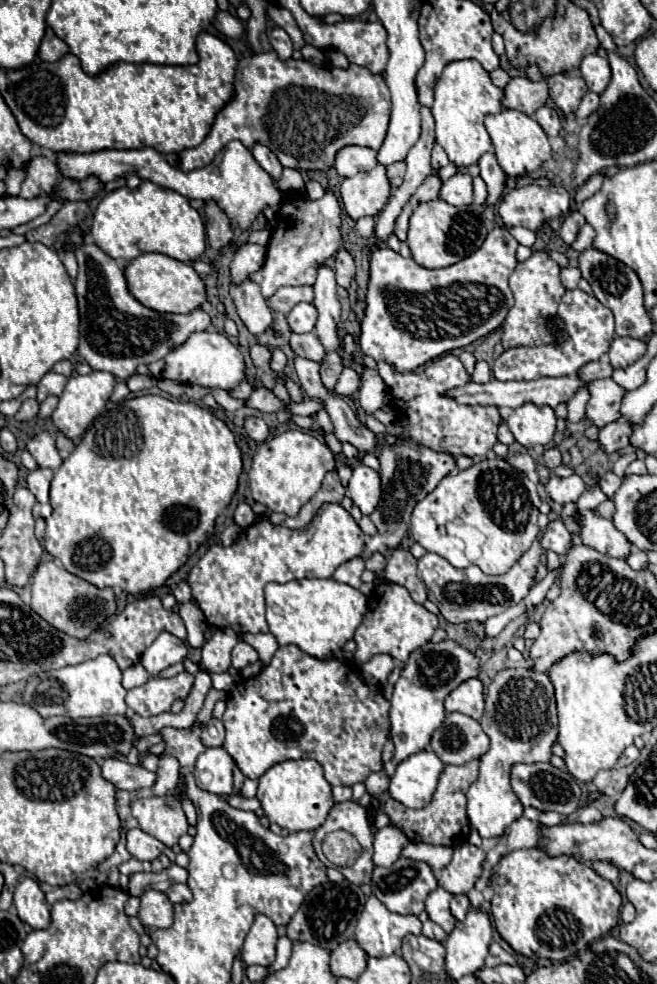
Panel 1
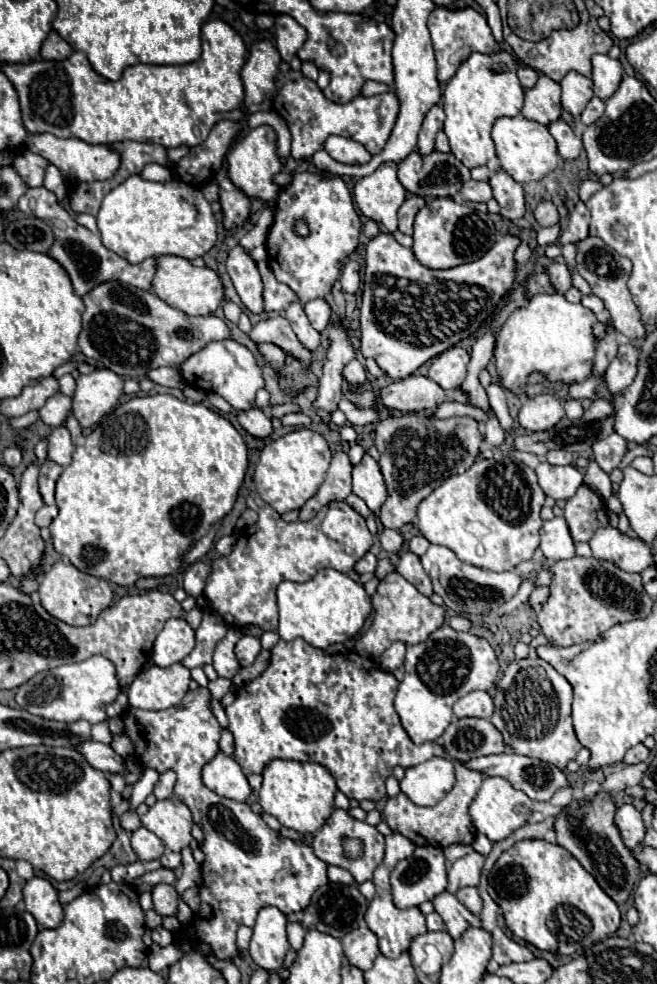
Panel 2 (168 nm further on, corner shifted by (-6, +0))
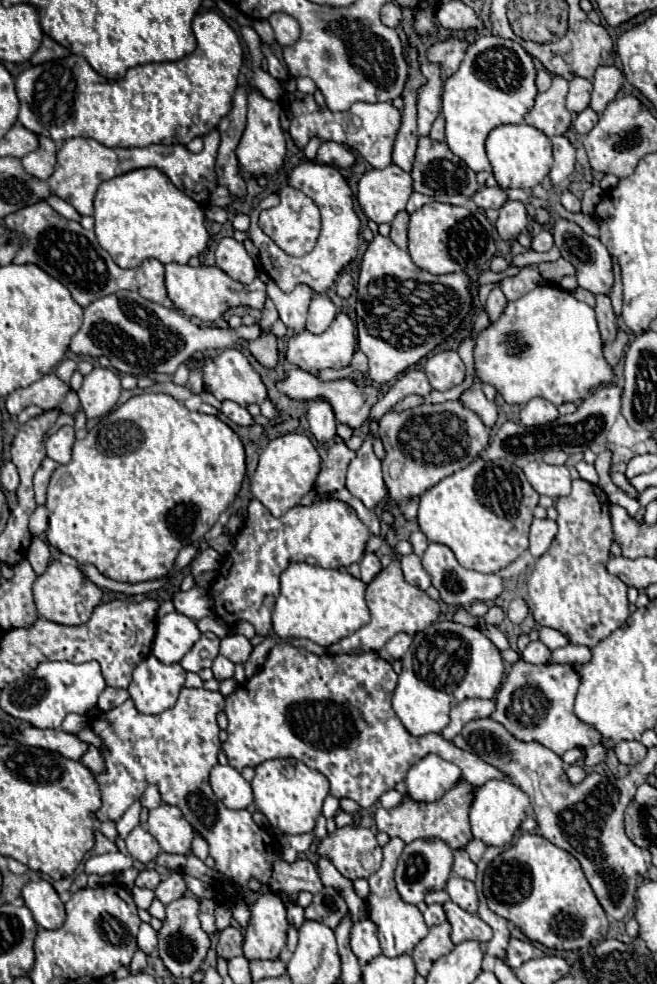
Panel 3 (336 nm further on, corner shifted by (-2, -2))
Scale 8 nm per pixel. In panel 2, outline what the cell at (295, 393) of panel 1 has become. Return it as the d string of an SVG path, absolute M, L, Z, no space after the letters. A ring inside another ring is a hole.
M261 343L259 351L265 357L265 361L273 367L273 371L277 375L281 375L281 369L283 369L283 363L285 363L285 351L277 345L271 345L271 343Z

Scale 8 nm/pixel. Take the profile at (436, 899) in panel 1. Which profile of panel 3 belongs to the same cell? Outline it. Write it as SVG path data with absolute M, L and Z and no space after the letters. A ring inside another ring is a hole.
M453 901L443 903L443 907L445 907L447 919L449 919L451 927L453 927L451 939L453 939L455 945L457 943L463 943L463 941L469 941L469 939L485 945L491 939L491 933L493 931L491 931L491 927L483 919L479 919L477 915L461 909Z

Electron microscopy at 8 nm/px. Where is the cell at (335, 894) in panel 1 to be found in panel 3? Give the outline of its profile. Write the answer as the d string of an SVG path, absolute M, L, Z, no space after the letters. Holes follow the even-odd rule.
M323 887L319 893L313 895L309 907L305 907L305 919L313 919L325 923L327 927L335 929L337 923L347 915L347 903L333 887Z

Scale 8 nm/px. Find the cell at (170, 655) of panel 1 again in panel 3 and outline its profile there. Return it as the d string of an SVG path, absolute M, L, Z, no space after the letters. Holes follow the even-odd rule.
M173 611L157 619L157 633L155 633L151 651L161 663L167 663L167 665L179 663L199 637L201 637L201 631L197 629L197 623Z

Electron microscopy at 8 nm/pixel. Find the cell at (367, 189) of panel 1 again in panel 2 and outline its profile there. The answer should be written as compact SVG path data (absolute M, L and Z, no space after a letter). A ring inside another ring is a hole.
M383 163L371 175L361 177L353 187L353 197L365 217L381 221L391 233L397 231L397 209L407 197L397 179L397 163Z

